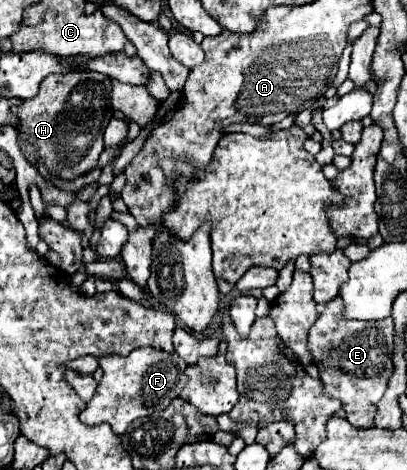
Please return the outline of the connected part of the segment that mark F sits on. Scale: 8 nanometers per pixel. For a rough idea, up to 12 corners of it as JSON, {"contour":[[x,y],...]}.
{"contour":[[153,347],[99,359],[79,417],[123,435],[179,397],[187,363]]}

